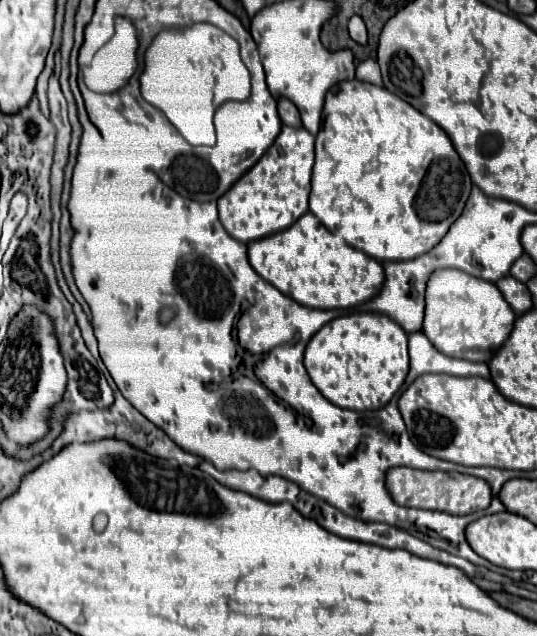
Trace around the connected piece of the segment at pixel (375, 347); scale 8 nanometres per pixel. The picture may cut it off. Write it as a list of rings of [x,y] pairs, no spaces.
[[[361,312],[325,324],[307,344],[303,360],[311,382],[335,406],[345,410],[381,410],[403,386],[409,372],[407,334],[385,314]]]

